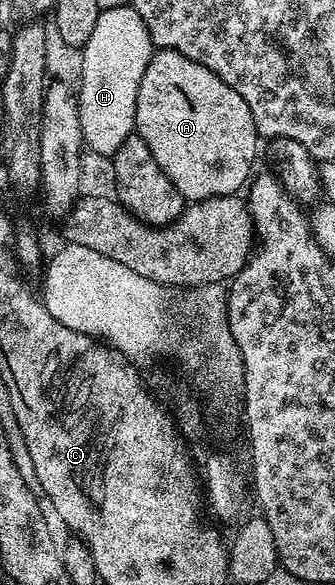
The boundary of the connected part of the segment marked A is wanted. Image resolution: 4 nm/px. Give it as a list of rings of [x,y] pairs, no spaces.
[[[155,50],[148,61],[136,96],[134,130],[144,145],[148,145],[148,153],[156,157],[156,165],[164,169],[164,177],[168,177],[168,181],[172,181],[172,185],[176,185],[182,194],[183,200],[190,203],[225,195],[237,196],[249,184],[255,170],[253,167],[258,159],[260,136],[256,121],[252,121],[252,109],[244,97],[240,97],[236,89],[224,85],[212,69],[204,69],[204,65],[175,51]]]

